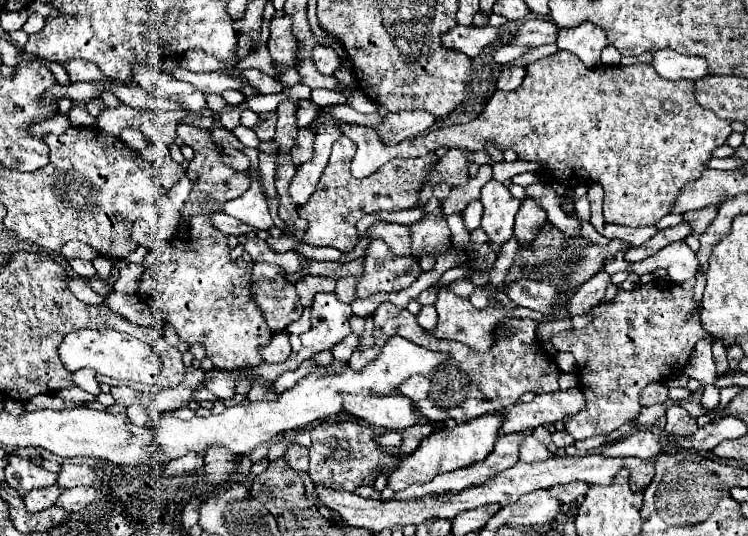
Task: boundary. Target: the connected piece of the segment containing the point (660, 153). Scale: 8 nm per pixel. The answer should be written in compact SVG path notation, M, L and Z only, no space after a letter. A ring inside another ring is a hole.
M558 51L528 65L524 83L518 91L496 91L482 115L466 125L432 129L424 133L424 137L400 141L392 147L384 145L372 127L342 125L342 133L358 145L358 151L352 159L352 175L358 179L376 173L390 159L422 157L438 147L484 149L486 141L494 141L502 151L512 149L520 161L536 161L540 165L540 177L550 183L562 183L568 189L576 185L600 183L604 189L606 223L648 227L656 225L664 215L670 215L680 189L700 179L702 171L708 169L712 151L722 147L730 137L732 121L724 121L710 109L698 105L694 97L694 81L668 81L660 77L648 63L634 63L630 67L598 65L588 69L576 59L576 55ZM548 83L554 83L552 89L544 89Z

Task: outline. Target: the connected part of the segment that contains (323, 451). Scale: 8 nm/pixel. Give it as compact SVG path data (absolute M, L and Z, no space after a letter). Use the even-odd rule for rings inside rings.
M326 421L314 427L310 445L310 469L308 475L314 483L322 483L336 491L354 491L362 485L374 485L378 467L388 467L388 471L396 469L396 459L388 453L382 453L374 441L376 431L362 421ZM332 449L346 449L348 461L330 461Z

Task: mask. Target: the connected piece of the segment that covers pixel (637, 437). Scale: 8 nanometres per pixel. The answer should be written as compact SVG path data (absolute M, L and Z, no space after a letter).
M636 431L608 447L602 449L604 457L640 457L652 459L658 457L662 451L662 441L652 431Z

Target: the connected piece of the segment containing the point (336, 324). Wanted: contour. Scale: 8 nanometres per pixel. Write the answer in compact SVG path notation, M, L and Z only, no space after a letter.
M316 293L314 301L312 301L312 315L310 315L310 331L302 333L300 339L302 339L302 347L298 353L292 353L286 361L282 363L266 363L262 361L260 367L256 369L244 369L244 373L238 373L238 377L256 377L256 379L262 379L266 383L272 383L278 375L282 375L284 371L294 371L302 365L302 361L310 359L312 355L320 353L320 351L330 351L338 341L342 341L346 335L350 335L350 323L348 323L348 317L352 315L352 309L348 303L342 303L336 299L334 293Z

